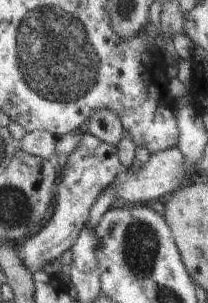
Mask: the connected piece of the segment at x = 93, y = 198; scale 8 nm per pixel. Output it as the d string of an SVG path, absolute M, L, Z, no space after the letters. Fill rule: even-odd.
M87 132L82 134L79 144L73 148L71 154L67 156L67 162L60 168L57 192L55 192L55 208L53 208L51 220L41 230L38 230L35 236L30 236L17 246L19 258L29 272L45 270L65 250L69 250L73 246L89 219L91 206L95 204L102 192L113 184L115 176L120 173L121 169L122 165L117 156L116 146L101 142Z

